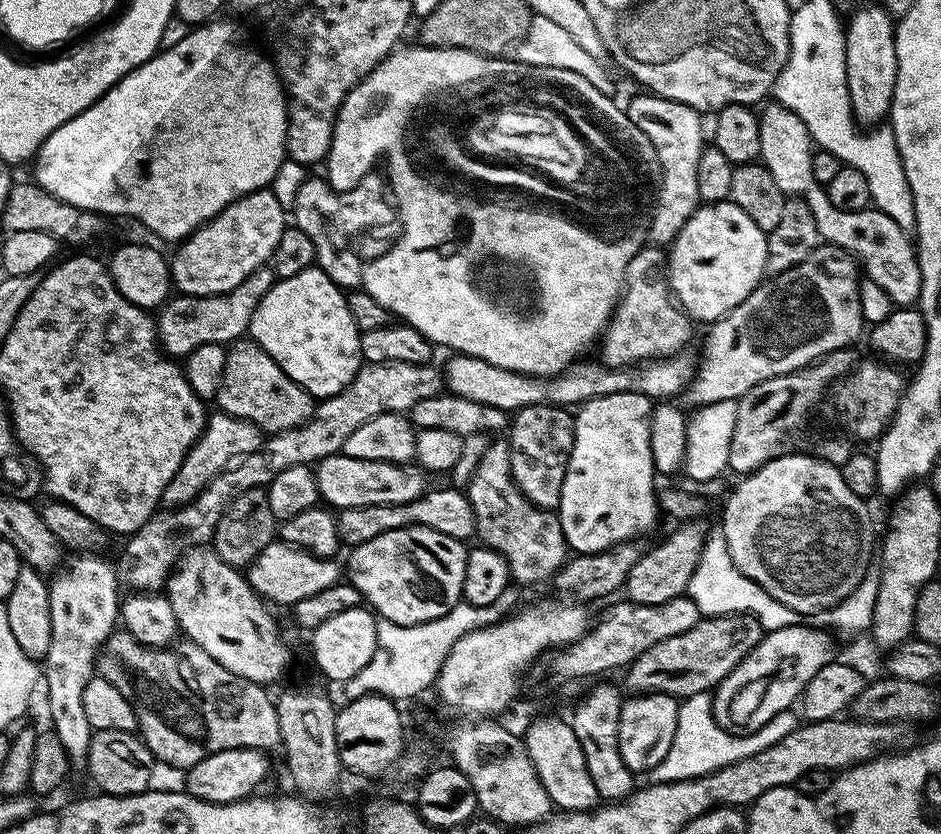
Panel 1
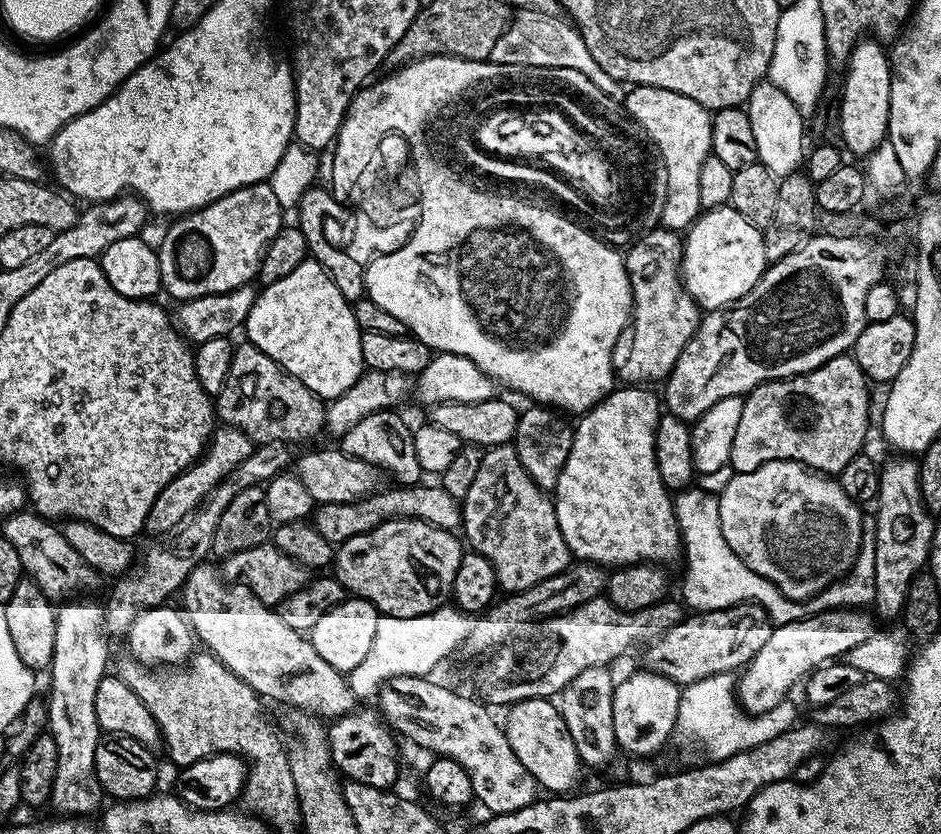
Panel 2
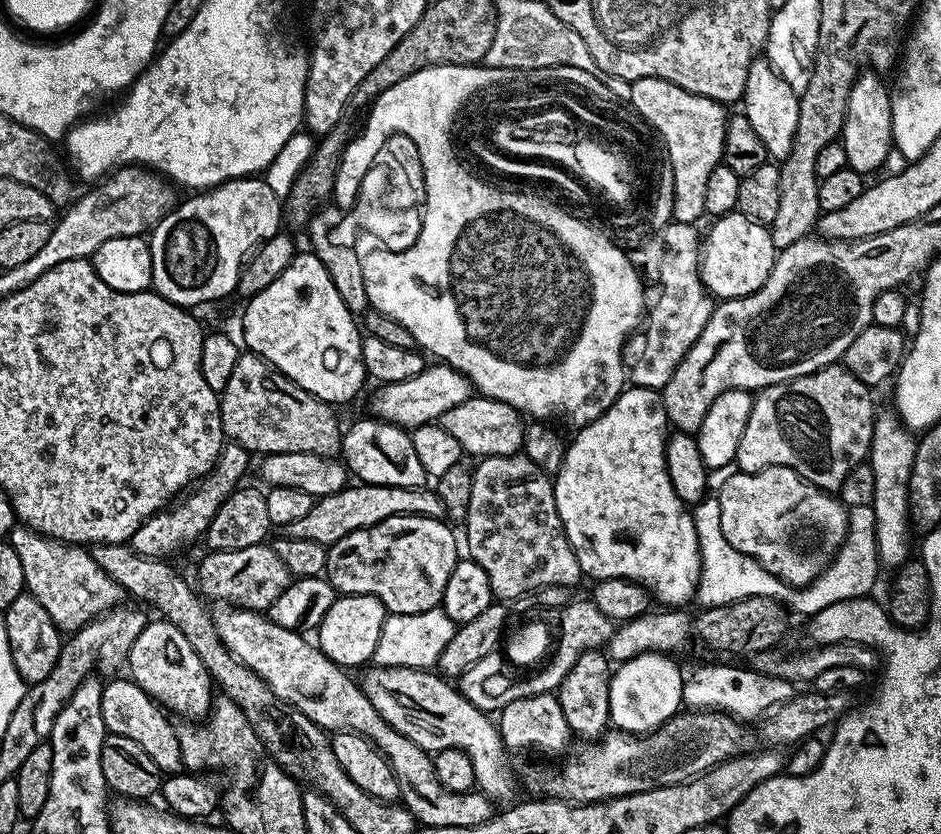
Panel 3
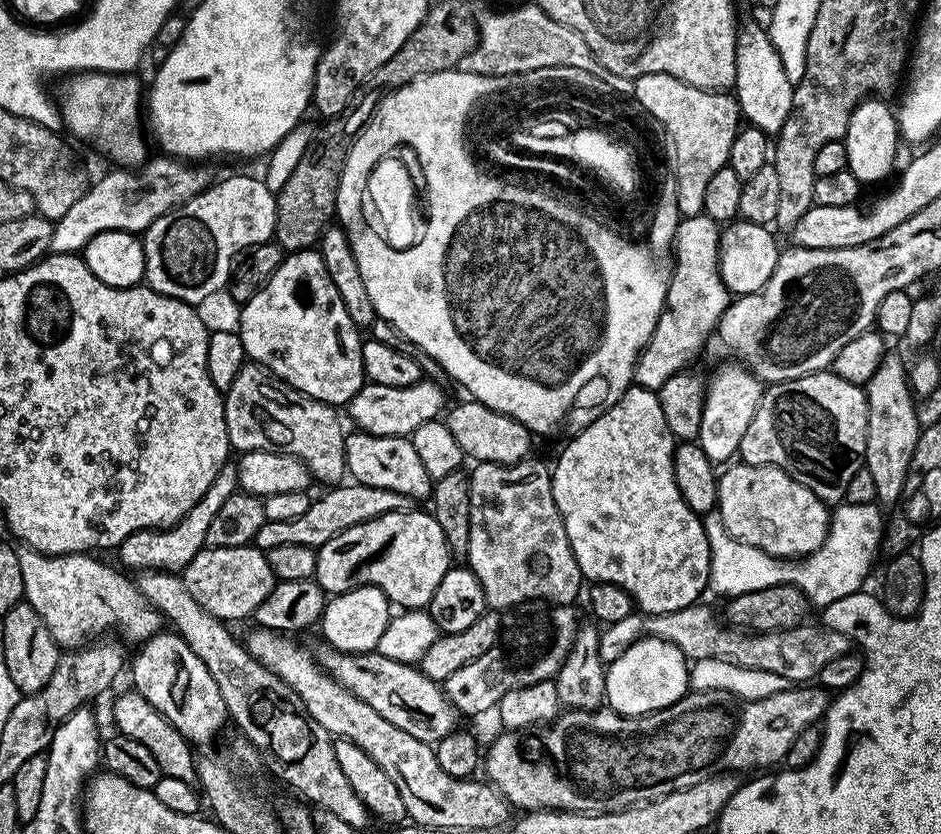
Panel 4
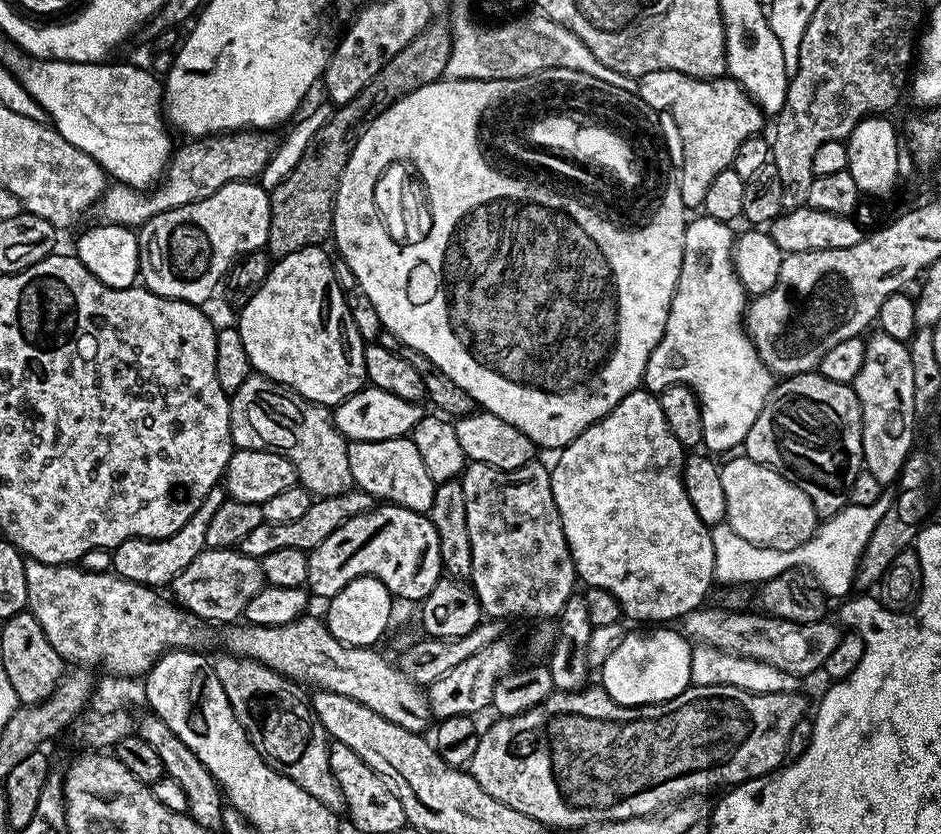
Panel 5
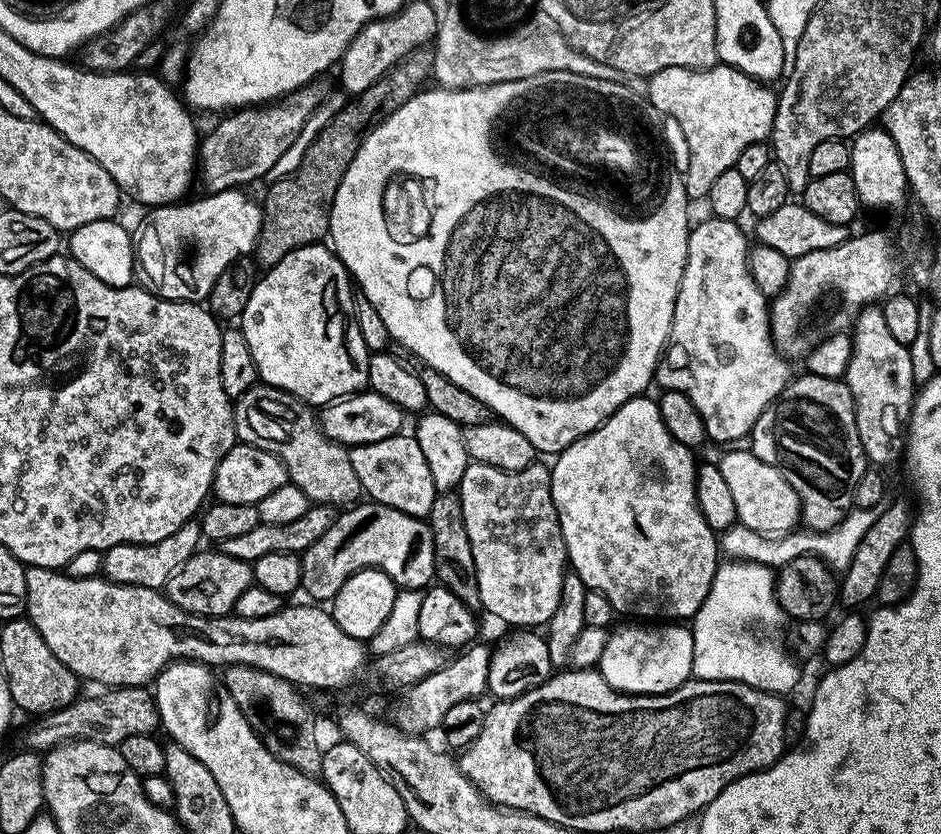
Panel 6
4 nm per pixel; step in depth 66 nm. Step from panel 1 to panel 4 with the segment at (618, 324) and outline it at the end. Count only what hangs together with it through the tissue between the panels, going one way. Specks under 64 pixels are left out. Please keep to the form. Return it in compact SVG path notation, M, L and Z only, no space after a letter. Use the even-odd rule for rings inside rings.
M703 214L698 216L685 216L680 221L674 241L674 257L676 256L676 268L671 269L668 282L668 293L664 299L664 309L656 323L654 334L650 342L641 352L636 361L637 385L653 390L659 389L663 383L677 372L685 371L691 360L700 352L700 347L708 340L708 335L717 331L722 314L727 310L730 303L728 287L720 277L720 233L715 220Z

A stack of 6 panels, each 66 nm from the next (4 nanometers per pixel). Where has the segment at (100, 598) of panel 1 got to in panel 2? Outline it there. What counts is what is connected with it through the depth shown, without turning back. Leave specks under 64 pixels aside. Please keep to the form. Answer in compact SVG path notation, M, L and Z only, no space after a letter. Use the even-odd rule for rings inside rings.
M64 602L56 608L56 637L50 665L52 697L46 700L46 728L52 733L54 742L58 742L58 770L50 804L60 811L57 813L68 818L84 818L87 817L87 812L99 813L102 808L100 799L105 799L106 796L96 773L96 751L102 733L98 726L98 714L94 714L94 694L98 694L98 682L102 682L106 674L104 663L108 660L108 644L104 641L106 612L101 605L99 608L96 604L76 603L80 602Z

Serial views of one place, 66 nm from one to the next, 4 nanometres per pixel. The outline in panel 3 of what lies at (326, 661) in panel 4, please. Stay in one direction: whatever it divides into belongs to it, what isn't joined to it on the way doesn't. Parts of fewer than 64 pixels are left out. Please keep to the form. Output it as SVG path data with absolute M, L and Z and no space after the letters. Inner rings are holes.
M372 666L368 670L362 679L366 698L370 698L374 710L378 710L380 717L394 730L398 730L398 734L410 738L410 742L429 754L447 748L462 750L472 760L476 788L489 800L512 802L517 799L516 776L508 765L510 752L504 747L499 727L489 713L478 710L478 706L471 704L461 694L459 687L452 685L451 688L448 685L451 683L443 675L422 668Z

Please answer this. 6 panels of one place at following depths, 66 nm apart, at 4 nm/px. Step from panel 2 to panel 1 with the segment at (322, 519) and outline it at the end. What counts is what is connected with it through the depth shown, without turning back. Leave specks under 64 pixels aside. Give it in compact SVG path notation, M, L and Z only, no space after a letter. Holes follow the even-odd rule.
M451 486L425 491L417 500L405 504L379 504L378 506L358 506L357 508L341 508L335 513L336 529L340 535L341 545L355 546L362 542L370 542L370 538L378 538L378 534L386 534L386 530L410 528L421 524L424 528L438 530L442 534L452 536L456 540L471 541L476 536L476 519L472 503L461 489Z

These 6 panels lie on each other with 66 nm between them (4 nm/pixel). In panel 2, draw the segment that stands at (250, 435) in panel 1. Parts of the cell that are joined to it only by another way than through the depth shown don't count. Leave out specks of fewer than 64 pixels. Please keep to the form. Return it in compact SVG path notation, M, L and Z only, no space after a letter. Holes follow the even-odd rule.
M227 426L217 427L200 459L192 467L185 468L179 476L175 476L158 494L158 498L146 518L143 531L152 532L151 534L163 534L172 528L177 528L183 520L188 519L204 503L218 478L228 476L230 470L234 470L237 464L246 462L246 458L250 458L253 447L253 440L242 430Z

